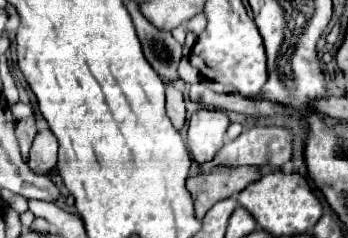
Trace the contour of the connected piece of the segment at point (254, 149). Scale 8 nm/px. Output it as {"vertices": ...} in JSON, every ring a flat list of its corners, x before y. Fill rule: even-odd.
{"vertices":[[252,127,238,139,226,143,214,161,202,165,202,173,208,173,214,165,262,165,278,169,292,159,292,131,286,127]]}

